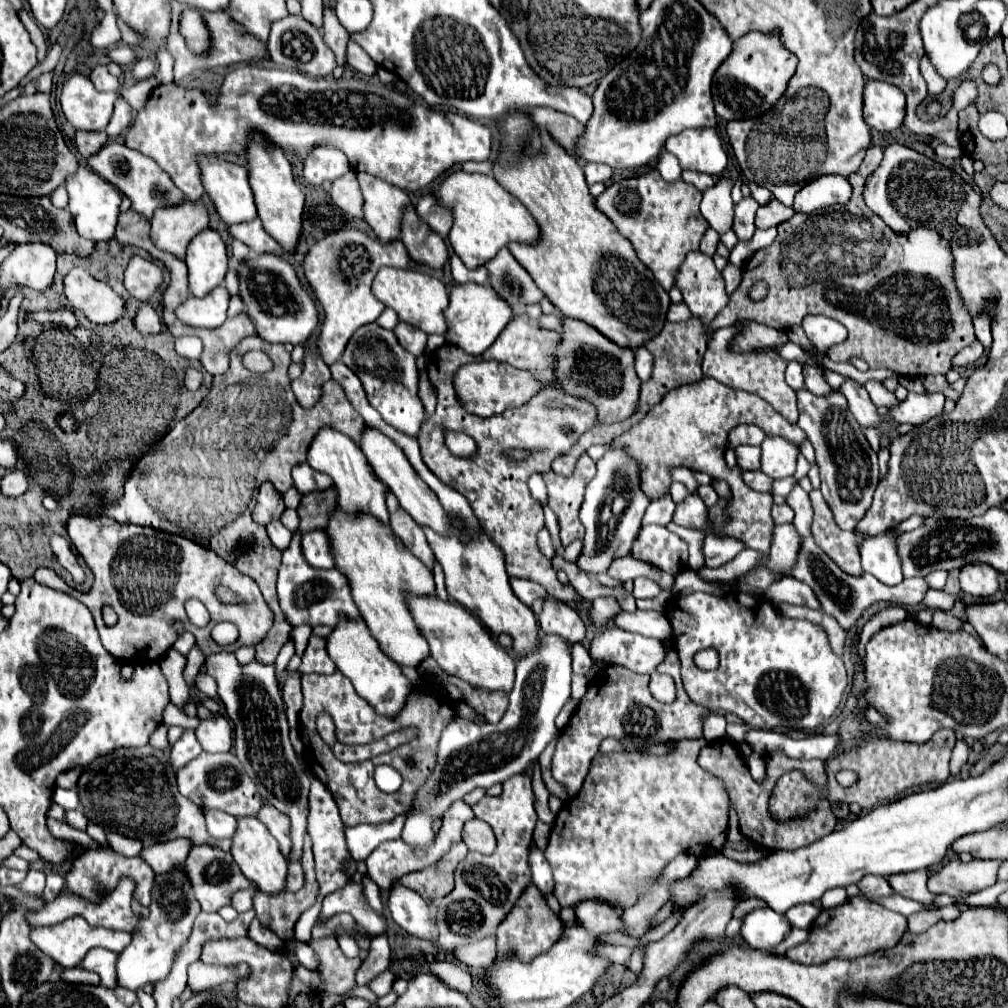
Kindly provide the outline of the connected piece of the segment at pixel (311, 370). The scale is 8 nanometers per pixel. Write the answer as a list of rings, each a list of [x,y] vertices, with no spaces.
[[[319,354],[305,356],[305,368],[303,374],[293,380],[293,392],[303,408],[311,408],[321,398],[321,386],[323,382],[331,380],[329,366],[323,362]]]

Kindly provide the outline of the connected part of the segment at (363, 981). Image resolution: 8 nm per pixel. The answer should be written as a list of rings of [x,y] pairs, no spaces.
[[[379,934],[377,938],[371,940],[369,946],[369,956],[361,962],[359,970],[355,972],[355,980],[361,986],[369,984],[369,978],[375,978],[377,974],[385,972],[391,962],[391,952],[389,952],[389,942],[385,934]]]

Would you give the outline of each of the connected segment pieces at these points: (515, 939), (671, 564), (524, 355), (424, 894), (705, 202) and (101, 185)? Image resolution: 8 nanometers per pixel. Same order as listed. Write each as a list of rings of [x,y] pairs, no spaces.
[[[531,882],[523,890],[521,898],[515,902],[513,910],[505,916],[505,920],[497,928],[497,952],[505,954],[505,950],[513,948],[527,962],[529,958],[535,958],[537,954],[549,950],[549,946],[553,946],[553,942],[557,942],[557,938],[561,936],[561,928],[563,922],[559,922],[559,916],[551,908],[545,908],[539,888],[535,888],[535,884]]]
[[[647,524],[641,528],[633,542],[631,556],[653,562],[671,574],[679,574],[683,568],[687,568],[687,544],[665,526],[657,524]]]
[[[521,314],[521,316],[513,318],[513,322],[503,330],[501,338],[497,338],[497,342],[489,350],[485,350],[485,354],[481,354],[479,358],[507,362],[515,368],[527,368],[529,372],[533,372],[541,380],[545,380],[547,374],[553,374],[553,356],[555,356],[555,350],[559,348],[559,342],[561,342],[561,336],[557,332],[533,326],[529,322],[529,316]]]
[[[459,842],[437,864],[423,868],[419,872],[405,874],[399,878],[399,882],[403,886],[409,886],[411,890],[415,890],[417,894],[421,894],[421,898],[427,900],[435,910],[437,902],[441,898],[445,898],[445,894],[449,894],[449,890],[453,890],[453,870],[455,870],[457,862],[461,862],[461,858],[465,858],[465,854],[467,854],[467,846],[463,842]]]
[[[719,178],[711,188],[703,192],[701,214],[709,222],[709,226],[719,234],[725,234],[733,226],[735,204],[731,200],[731,188],[733,188],[733,180]]]
[[[83,166],[77,170],[77,174],[67,178],[65,188],[69,192],[69,212],[75,218],[75,226],[79,230],[79,234],[93,242],[113,240],[115,228],[117,228],[117,218],[119,218],[119,206],[121,206],[121,198],[123,198],[121,192],[115,186],[111,186],[107,180],[99,178],[93,170],[83,168]]]

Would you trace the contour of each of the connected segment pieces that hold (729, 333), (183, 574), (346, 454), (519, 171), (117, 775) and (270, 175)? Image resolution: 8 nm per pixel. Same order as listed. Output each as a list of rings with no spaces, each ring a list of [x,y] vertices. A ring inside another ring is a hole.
[[[740,323],[737,326],[727,326],[721,330],[715,330],[713,336],[709,338],[707,352],[703,358],[703,374],[719,380],[721,384],[735,388],[735,390],[745,390],[753,392],[765,402],[769,402],[783,418],[789,422],[797,422],[797,396],[795,390],[791,390],[785,382],[785,368],[787,360],[781,358],[773,348],[763,348],[763,350],[749,350],[749,352],[735,352],[729,347],[734,337],[740,332]]]
[[[77,514],[69,518],[67,532],[77,552],[93,570],[93,576],[95,576],[93,590],[89,590],[87,594],[81,594],[69,588],[49,568],[39,568],[35,572],[35,580],[53,590],[71,594],[79,602],[87,604],[87,608],[91,610],[97,622],[97,630],[101,634],[101,642],[105,650],[109,650],[109,654],[115,656],[119,662],[147,664],[147,662],[161,660],[161,656],[165,656],[165,652],[175,644],[179,636],[175,630],[175,622],[181,622],[183,630],[191,632],[197,638],[197,646],[201,648],[205,656],[229,650],[229,648],[217,646],[211,638],[211,630],[217,622],[229,620],[237,624],[239,640],[235,642],[235,648],[253,646],[261,642],[267,636],[269,628],[273,626],[273,612],[267,606],[265,598],[261,596],[257,584],[251,578],[245,578],[245,574],[237,574],[237,570],[233,570],[233,566],[229,566],[223,558],[213,554],[213,550],[205,550],[203,546],[197,546],[195,542],[189,542],[187,538],[179,540],[173,534],[159,532],[153,528],[119,524],[111,518],[83,518]],[[219,584],[235,590],[245,604],[241,606],[221,604],[213,596],[213,590]],[[189,598],[197,598],[199,602],[207,606],[211,614],[211,622],[205,628],[197,628],[189,622],[185,614],[185,602]],[[103,606],[111,606],[119,614],[119,622],[113,628],[105,626],[105,622],[101,620]]]
[[[323,428],[309,448],[307,462],[311,468],[325,472],[333,478],[335,488],[339,490],[339,506],[343,512],[347,512],[347,514],[371,514],[381,524],[389,526],[389,514],[387,514],[387,506],[385,506],[387,486],[375,478],[373,468],[367,464],[365,454],[351,438],[347,438],[345,434],[341,434],[337,430]]]
[[[519,110],[499,122],[499,128],[503,130],[505,138],[503,138],[503,150],[499,162],[495,166],[495,180],[501,182],[501,186],[509,190],[509,194],[513,194],[525,204],[525,208],[531,212],[531,216],[537,220],[541,228],[541,240],[533,246],[513,244],[509,246],[509,250],[517,258],[517,262],[531,274],[535,284],[545,292],[549,302],[555,308],[559,308],[561,314],[587,322],[589,326],[599,330],[605,338],[609,338],[621,348],[635,350],[661,332],[671,304],[669,294],[653,278],[651,270],[637,258],[631,242],[619,234],[619,230],[605,214],[601,214],[601,210],[597,210],[595,198],[589,194],[583,176],[583,166],[575,158],[571,158],[565,152],[565,148],[559,146],[547,130],[541,132],[541,140],[543,140],[541,154],[531,158],[521,156],[525,150],[525,138],[535,128],[529,114],[525,112],[527,110]]]
[[[153,746],[141,748],[117,748],[91,764],[83,766],[83,772],[77,782],[77,794],[81,802],[81,812],[87,820],[99,822],[101,826],[113,828],[131,838],[143,838],[153,842],[167,842],[175,838],[187,838],[193,846],[209,844],[217,846],[219,840],[207,832],[203,812],[197,810],[185,796],[173,794],[169,782],[175,780],[175,770],[169,764],[163,750]],[[169,788],[169,796],[167,790]]]
[[[253,134],[251,142],[247,146],[245,158],[249,162],[249,176],[251,176],[249,180],[253,186],[259,218],[263,222],[265,232],[271,238],[275,238],[283,246],[285,252],[295,254],[299,238],[301,238],[301,230],[303,230],[305,194],[295,184],[289,160],[285,158],[283,150],[277,150],[277,146],[269,146],[269,142],[265,142],[265,138],[261,138],[261,134]]]

